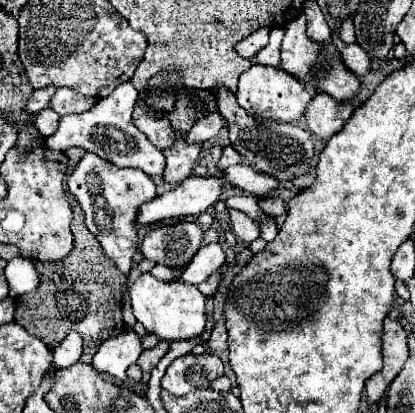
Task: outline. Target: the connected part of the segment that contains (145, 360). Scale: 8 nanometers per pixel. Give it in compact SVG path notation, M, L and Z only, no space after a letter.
M160 341L160 345L156 345L154 349L144 349L138 357L138 365L142 371L152 371L156 367L156 363L166 355L166 351L170 349L168 341Z

